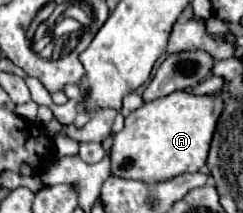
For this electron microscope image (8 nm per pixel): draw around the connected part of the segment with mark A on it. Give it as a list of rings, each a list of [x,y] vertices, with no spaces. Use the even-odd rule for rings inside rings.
[[[175,91],[145,103],[125,119],[125,127],[115,135],[111,147],[111,173],[125,179],[165,181],[181,173],[199,171],[209,153],[217,121],[225,109],[221,97]]]

